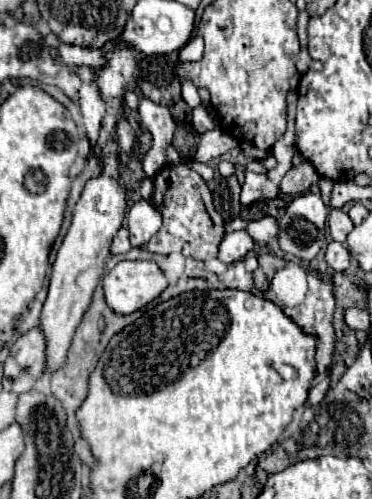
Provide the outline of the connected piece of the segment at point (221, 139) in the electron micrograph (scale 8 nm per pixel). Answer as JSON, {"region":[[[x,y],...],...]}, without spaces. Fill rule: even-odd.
{"region":[[[212,129],[206,131],[200,139],[200,147],[196,151],[196,161],[200,163],[210,163],[212,159],[218,159],[220,155],[228,153],[232,147],[236,147],[236,139],[222,129]]]}

